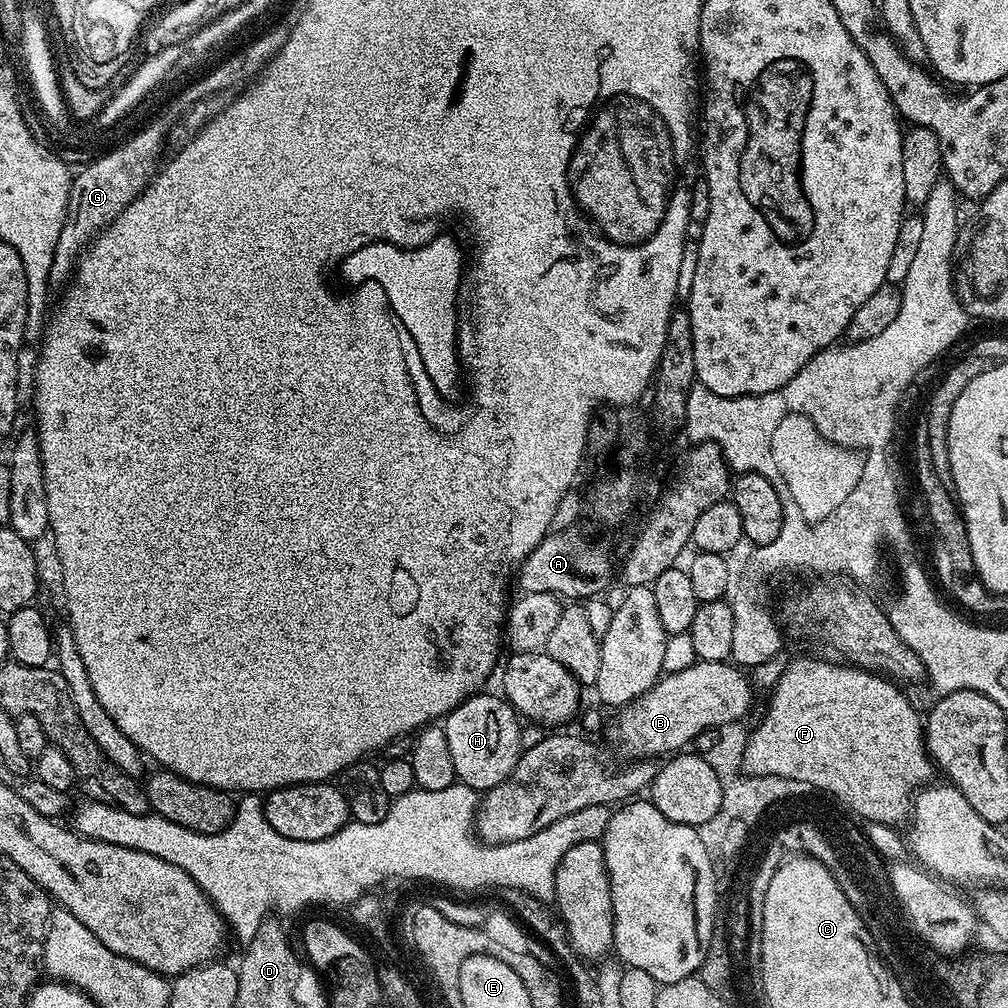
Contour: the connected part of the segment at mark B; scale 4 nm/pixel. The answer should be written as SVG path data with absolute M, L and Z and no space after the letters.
M697 660L686 670L661 675L655 686L637 700L630 701L615 713L616 725L612 740L620 747L624 758L664 758L679 753L693 743L698 734L707 728L721 728L724 723L743 721L752 708L752 688L735 663L728 660Z

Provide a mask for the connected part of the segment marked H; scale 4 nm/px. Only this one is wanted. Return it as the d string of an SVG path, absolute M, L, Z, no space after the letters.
M477 694L443 717L442 727L459 783L484 794L514 771L522 753L522 720L503 695Z

